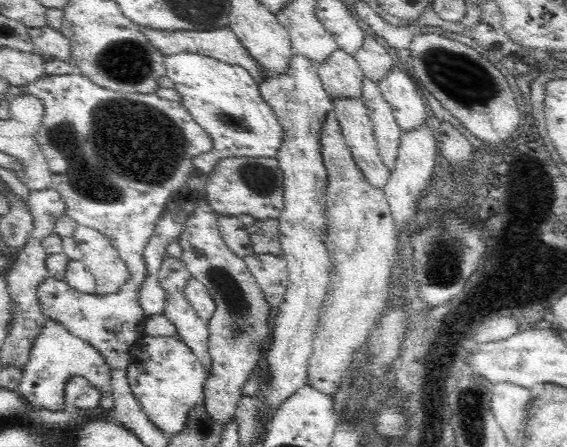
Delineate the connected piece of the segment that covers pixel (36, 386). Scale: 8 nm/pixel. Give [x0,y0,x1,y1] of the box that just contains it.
[18,319,111,412]

